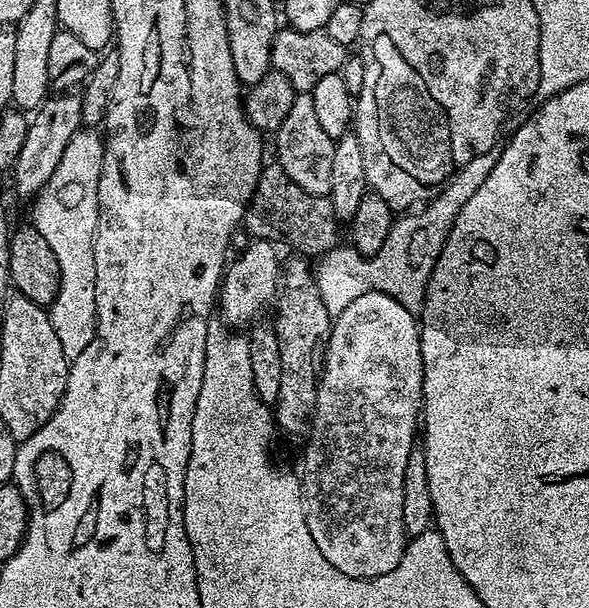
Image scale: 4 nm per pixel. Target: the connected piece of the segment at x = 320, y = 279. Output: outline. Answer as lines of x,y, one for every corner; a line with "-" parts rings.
489,153
474,157
466,165
459,167
456,174
440,188
437,195
423,209
401,214
393,222
390,237
386,237
386,245
382,245
382,249
378,249
376,255
359,255
351,245
337,245
319,256
317,263
320,264
316,263
314,267
315,281
318,293
321,294
322,303
329,314
332,317
340,315
342,309
346,309
346,305
350,305
350,301
362,297
362,293
371,291
386,293
390,297
394,297
394,301
398,301
398,305
406,305
408,311
419,313
426,297
426,285
430,281
430,273
442,253
442,245
446,245
446,237
450,233
458,213
462,213
462,205
466,205
466,201
470,201
470,197
474,197
474,189
478,189
478,185
482,185
482,181
486,181
486,177
490,177
490,169
494,169
495,164
496,155

